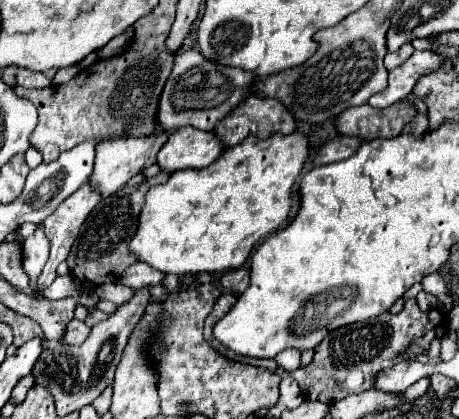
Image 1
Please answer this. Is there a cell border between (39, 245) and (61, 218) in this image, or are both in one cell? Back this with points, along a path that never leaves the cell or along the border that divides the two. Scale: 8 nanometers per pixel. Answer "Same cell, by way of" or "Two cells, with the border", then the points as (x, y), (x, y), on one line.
Two cells, with the border (40, 290), (37, 286), (38, 277), (49, 259), (51, 249), (51, 243), (44, 231), (43, 223)

